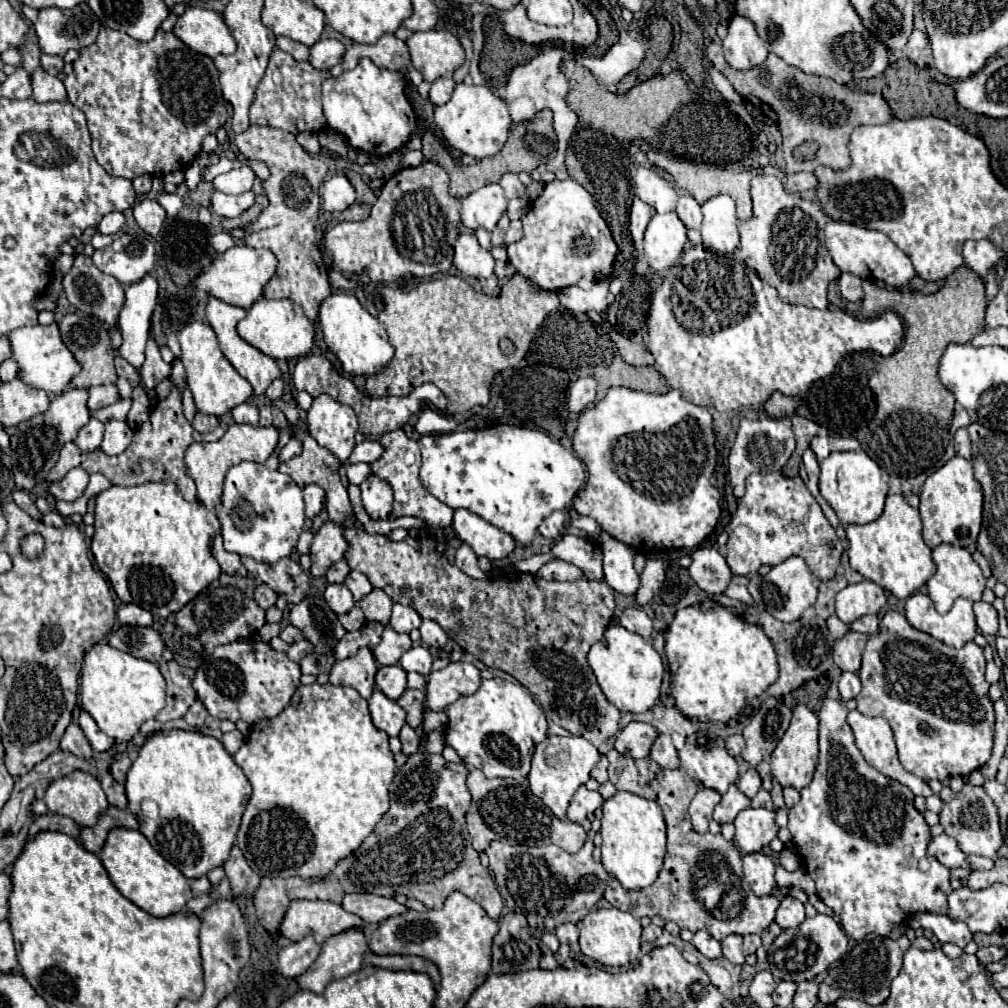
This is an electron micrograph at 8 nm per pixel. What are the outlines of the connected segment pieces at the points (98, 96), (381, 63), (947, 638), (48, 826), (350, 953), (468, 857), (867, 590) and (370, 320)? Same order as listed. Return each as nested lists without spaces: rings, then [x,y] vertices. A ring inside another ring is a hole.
[[[101,26],[95,44],[81,50],[81,56],[73,62],[73,74],[69,74],[63,84],[69,102],[85,112],[99,166],[111,176],[129,180],[141,174],[165,176],[173,170],[185,170],[201,152],[203,138],[215,134],[229,118],[229,104],[221,94],[213,60],[193,52],[175,34],[163,30],[157,30],[153,40],[139,42],[125,32]]]
[[[385,34],[377,40],[377,44],[353,44],[343,54],[343,70],[353,70],[361,58],[371,58],[375,66],[383,70],[393,70],[405,74],[411,66],[409,62],[409,48],[403,40],[395,38],[393,34]]]
[[[917,592],[905,600],[905,616],[913,628],[927,632],[953,648],[963,648],[963,644],[977,634],[973,602],[965,598],[955,600],[953,608],[941,616],[929,596]]]
[[[45,814],[45,816],[35,816],[35,822],[31,824],[29,834],[35,836],[41,830],[57,830],[63,834],[69,834],[71,838],[81,838],[81,828],[75,820],[61,816],[61,814]]]
[[[349,928],[337,936],[331,936],[323,942],[319,958],[313,966],[301,974],[299,986],[321,994],[331,980],[347,978],[363,966],[363,958],[369,946],[361,928]]]
[[[411,754],[405,766],[399,770],[395,776],[393,784],[389,786],[391,792],[391,808],[385,812],[385,816],[379,820],[375,826],[373,834],[361,844],[357,852],[347,856],[337,864],[337,868],[327,876],[327,878],[261,878],[261,884],[257,892],[253,894],[255,898],[255,910],[257,918],[263,924],[263,928],[269,934],[275,934],[279,930],[279,922],[289,906],[291,900],[307,898],[307,900],[333,900],[341,902],[341,896],[345,892],[373,892],[379,896],[391,898],[393,894],[405,894],[407,898],[415,898],[423,902],[427,908],[441,908],[443,900],[447,898],[449,892],[459,890],[477,904],[481,904],[491,918],[499,918],[503,910],[503,898],[497,890],[497,884],[489,872],[479,860],[479,854],[473,850],[467,834],[467,824],[465,824],[465,814],[471,804],[471,794],[465,786],[467,778],[467,768],[463,764],[453,764],[447,762],[441,754]]]
[[[863,580],[859,584],[845,586],[837,594],[837,598],[835,598],[837,612],[835,614],[845,624],[851,624],[865,614],[877,614],[885,606],[885,602],[887,602],[885,590],[879,584],[875,584],[873,580]]]
[[[331,294],[319,308],[319,326],[325,334],[327,348],[337,356],[341,368],[351,376],[373,376],[379,374],[393,360],[393,346],[387,340],[385,328],[373,318],[355,296]]]

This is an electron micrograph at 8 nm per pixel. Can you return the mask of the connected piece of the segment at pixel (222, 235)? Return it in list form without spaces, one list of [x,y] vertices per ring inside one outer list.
[[[217,232],[211,242],[213,242],[213,248],[215,248],[219,254],[225,252],[225,250],[229,250],[229,248],[235,244],[235,240],[233,240],[233,236],[231,236],[229,232]]]

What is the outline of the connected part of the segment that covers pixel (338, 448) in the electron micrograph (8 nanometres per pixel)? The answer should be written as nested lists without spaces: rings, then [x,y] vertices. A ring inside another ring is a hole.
[[[321,394],[313,400],[311,410],[307,412],[307,426],[309,434],[317,440],[317,444],[337,456],[341,480],[343,484],[347,484],[345,466],[349,454],[355,448],[355,434],[357,434],[355,410],[329,398],[327,394]]]

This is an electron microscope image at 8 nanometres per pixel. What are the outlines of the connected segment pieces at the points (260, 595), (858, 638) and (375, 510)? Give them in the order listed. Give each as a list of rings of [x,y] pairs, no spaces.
[[[259,584],[259,586],[255,588],[255,600],[257,600],[257,604],[259,604],[263,610],[267,610],[267,608],[271,608],[271,606],[275,604],[277,594],[275,594],[273,590],[269,590],[269,586]]]
[[[847,632],[843,638],[839,638],[833,644],[833,660],[841,670],[849,672],[859,672],[861,668],[861,656],[865,648],[867,636],[859,632]]]
[[[371,474],[363,484],[361,484],[361,496],[363,496],[363,506],[365,512],[377,520],[377,518],[389,518],[389,510],[393,508],[393,490],[389,482],[383,478],[377,478]]]

